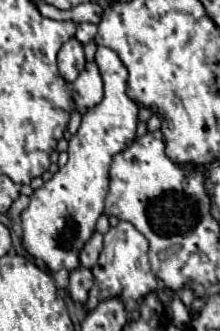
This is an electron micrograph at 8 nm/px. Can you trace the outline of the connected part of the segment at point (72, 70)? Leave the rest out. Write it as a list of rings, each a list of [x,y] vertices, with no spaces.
[[[75,38],[67,40],[57,54],[57,68],[65,82],[73,82],[86,64],[83,44]]]

